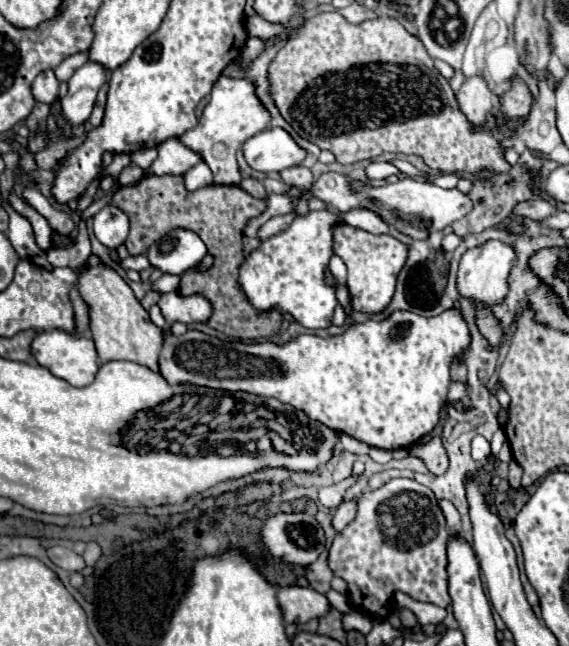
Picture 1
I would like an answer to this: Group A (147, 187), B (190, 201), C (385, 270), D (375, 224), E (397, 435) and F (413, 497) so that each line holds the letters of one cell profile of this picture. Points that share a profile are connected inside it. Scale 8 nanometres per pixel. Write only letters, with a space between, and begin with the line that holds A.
A B
C
D
E
F

